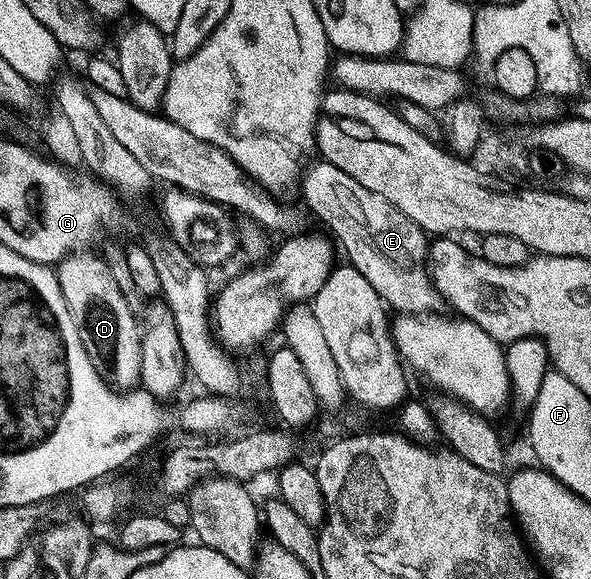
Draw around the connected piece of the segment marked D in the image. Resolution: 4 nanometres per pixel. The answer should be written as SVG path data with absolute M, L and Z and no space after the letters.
M91 250L73 252L59 261L57 275L69 314L73 314L73 322L79 327L81 346L85 346L85 354L89 354L89 362L93 362L99 377L116 390L134 389L140 383L141 324L129 312L103 257Z

